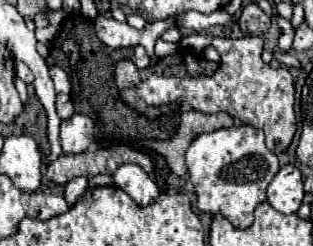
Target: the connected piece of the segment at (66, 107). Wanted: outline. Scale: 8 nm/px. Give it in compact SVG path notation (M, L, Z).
M57 96L57 114L61 120L67 120L69 116L73 116L73 104L69 98Z

